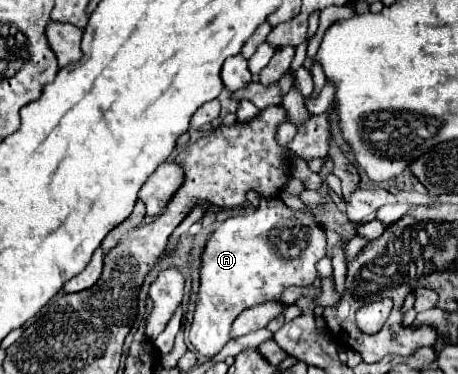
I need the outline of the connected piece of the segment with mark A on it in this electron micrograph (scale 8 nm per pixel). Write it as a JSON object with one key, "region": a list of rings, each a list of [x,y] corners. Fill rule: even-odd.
{"region":[[[262,199],[258,209],[242,215],[228,217],[220,227],[216,227],[202,251],[202,267],[200,267],[200,291],[198,301],[190,325],[190,343],[198,353],[206,357],[214,357],[220,349],[230,341],[230,327],[234,319],[248,307],[278,301],[280,293],[286,287],[308,287],[316,279],[316,263],[326,255],[326,233],[324,229],[314,225],[314,217],[318,217],[320,207],[308,207],[306,213],[294,211],[282,203],[282,199]]]}

